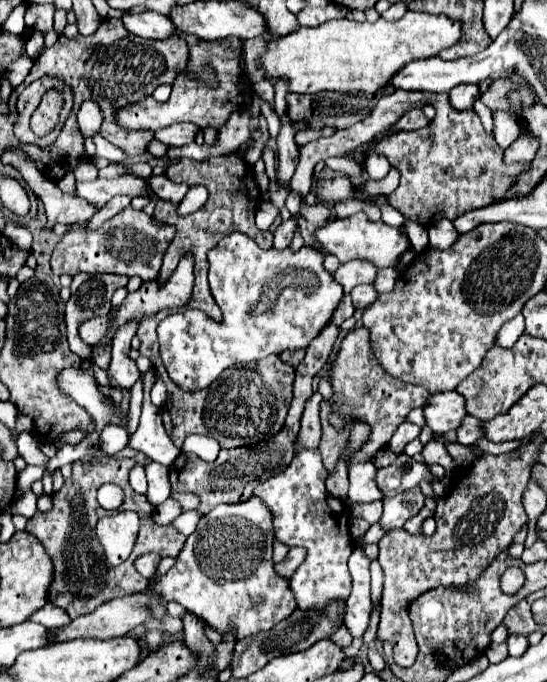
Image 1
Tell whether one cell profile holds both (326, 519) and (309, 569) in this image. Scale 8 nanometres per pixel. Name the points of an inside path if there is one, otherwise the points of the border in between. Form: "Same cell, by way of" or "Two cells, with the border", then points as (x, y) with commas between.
Same cell, by way of (329, 548)

